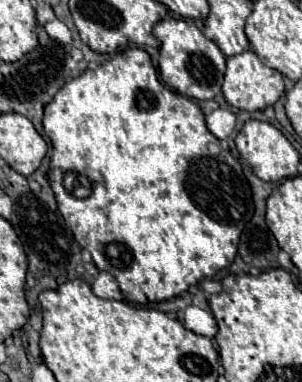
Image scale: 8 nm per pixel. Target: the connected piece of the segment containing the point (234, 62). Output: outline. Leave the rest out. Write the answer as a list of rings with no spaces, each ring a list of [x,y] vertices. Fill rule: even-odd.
[[[247,49],[241,55],[233,55],[227,59],[227,71],[223,81],[223,95],[227,103],[235,109],[243,111],[263,111],[267,105],[275,105],[285,91],[283,75],[259,61],[259,57]]]

